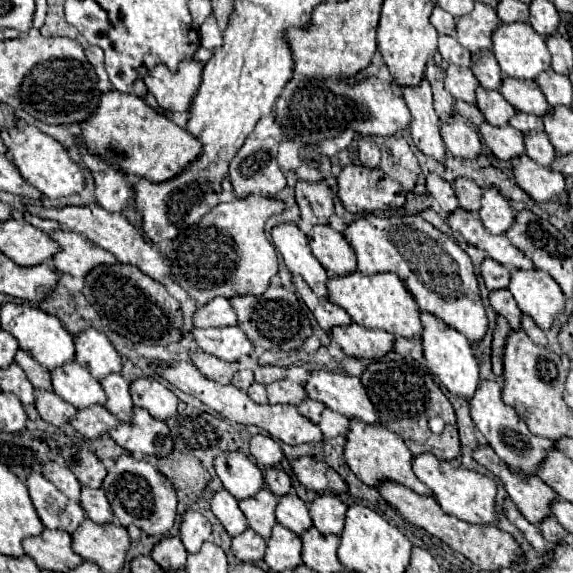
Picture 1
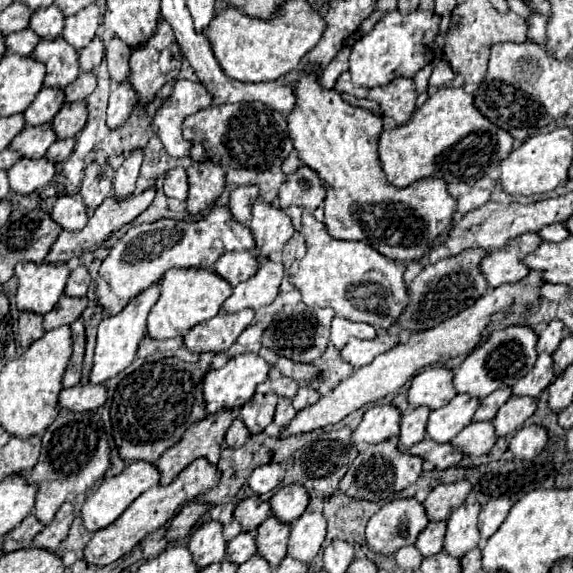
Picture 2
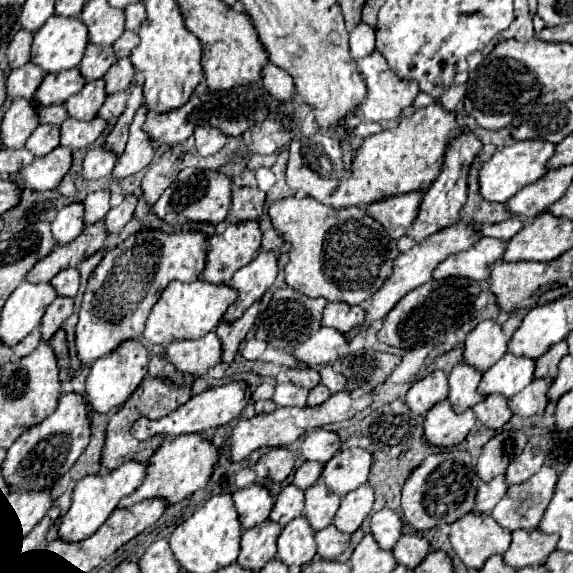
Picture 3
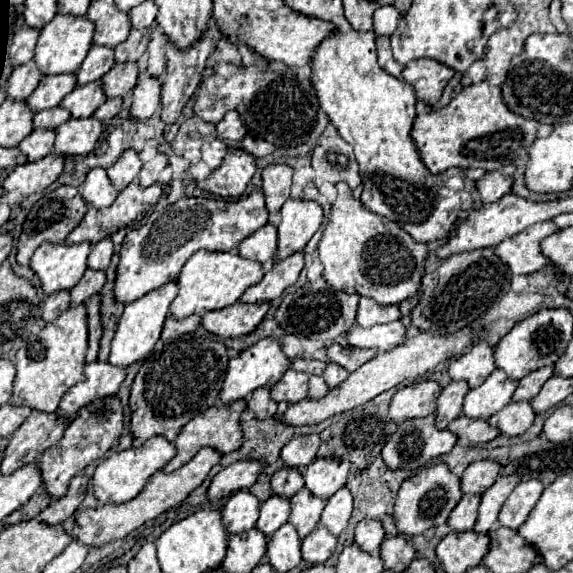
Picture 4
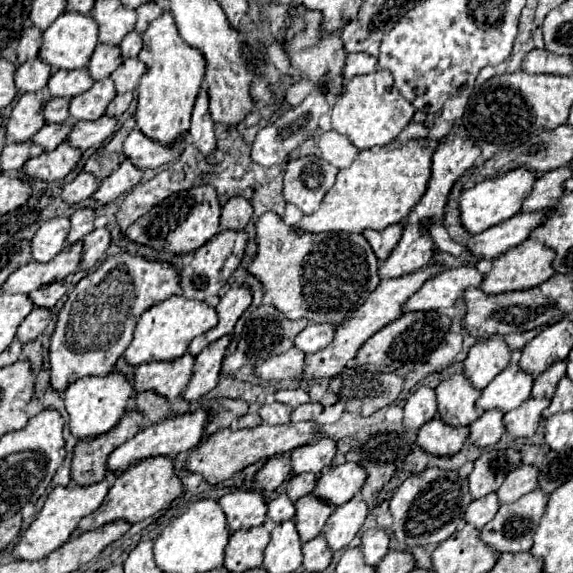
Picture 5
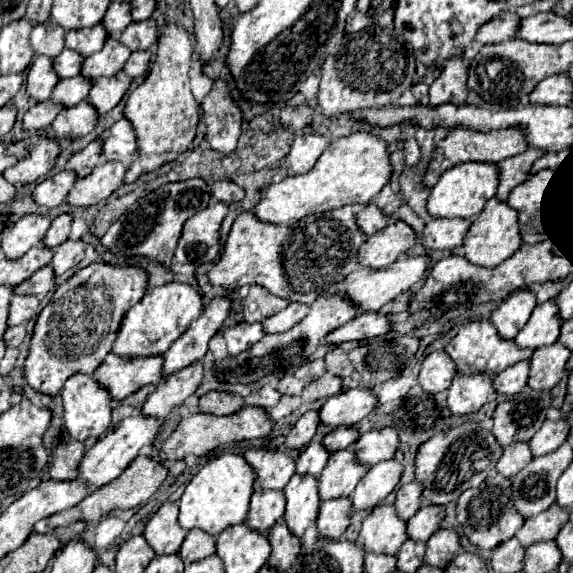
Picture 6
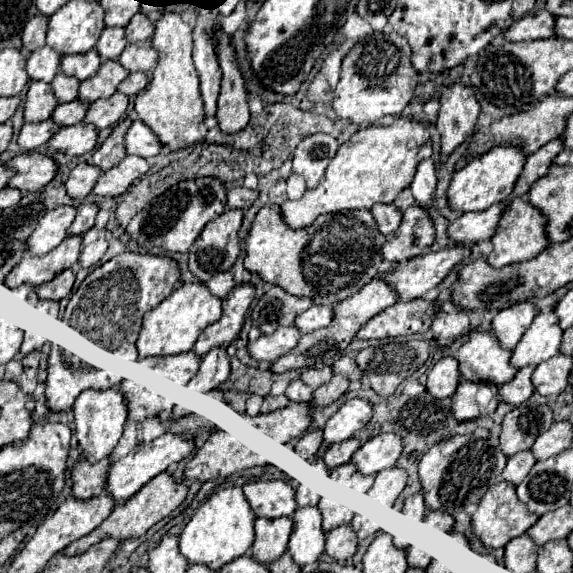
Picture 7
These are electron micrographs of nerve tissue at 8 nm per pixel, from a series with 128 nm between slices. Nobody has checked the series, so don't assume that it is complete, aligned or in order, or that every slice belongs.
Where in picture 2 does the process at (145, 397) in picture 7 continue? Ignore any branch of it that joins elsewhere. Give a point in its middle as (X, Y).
(218, 335)

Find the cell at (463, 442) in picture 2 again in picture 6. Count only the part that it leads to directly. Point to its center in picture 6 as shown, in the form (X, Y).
(547, 365)

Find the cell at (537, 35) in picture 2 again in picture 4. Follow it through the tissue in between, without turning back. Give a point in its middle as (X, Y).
(556, 17)

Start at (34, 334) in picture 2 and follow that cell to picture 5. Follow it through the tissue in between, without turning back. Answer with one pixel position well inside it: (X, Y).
(33, 351)

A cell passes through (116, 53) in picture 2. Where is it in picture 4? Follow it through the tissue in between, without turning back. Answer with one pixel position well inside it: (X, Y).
(157, 51)

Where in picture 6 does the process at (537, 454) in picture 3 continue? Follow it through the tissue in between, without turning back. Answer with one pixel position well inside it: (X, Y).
(552, 434)

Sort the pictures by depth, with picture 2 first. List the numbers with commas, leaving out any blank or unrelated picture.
2, 4, 1, 3, 5, 7, 6

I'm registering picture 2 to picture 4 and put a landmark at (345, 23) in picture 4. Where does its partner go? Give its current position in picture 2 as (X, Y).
(300, 45)

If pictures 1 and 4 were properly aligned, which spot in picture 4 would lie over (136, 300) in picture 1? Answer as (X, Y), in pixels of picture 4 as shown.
(446, 299)

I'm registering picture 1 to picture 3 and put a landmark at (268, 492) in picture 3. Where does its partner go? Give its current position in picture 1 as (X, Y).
(304, 492)

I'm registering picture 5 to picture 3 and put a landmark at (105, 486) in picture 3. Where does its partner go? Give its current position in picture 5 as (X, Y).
(85, 491)

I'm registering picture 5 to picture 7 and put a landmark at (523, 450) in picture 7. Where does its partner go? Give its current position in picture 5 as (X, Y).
(498, 487)

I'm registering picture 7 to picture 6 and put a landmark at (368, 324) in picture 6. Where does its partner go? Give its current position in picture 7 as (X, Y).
(381, 328)

